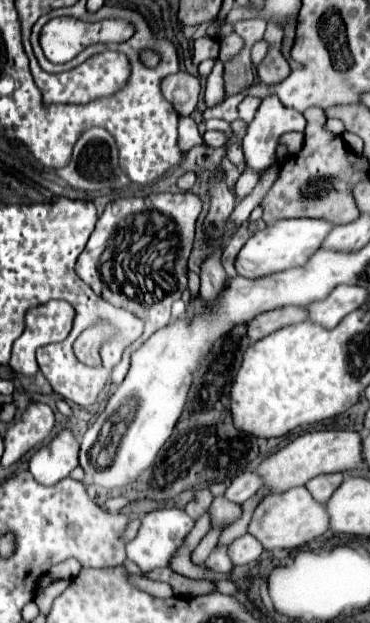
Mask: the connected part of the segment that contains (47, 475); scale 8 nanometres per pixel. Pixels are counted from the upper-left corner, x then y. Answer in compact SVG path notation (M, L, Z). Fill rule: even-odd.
M69 429L59 431L53 441L41 447L29 459L29 471L41 485L55 485L63 477L67 477L79 463L79 441Z

